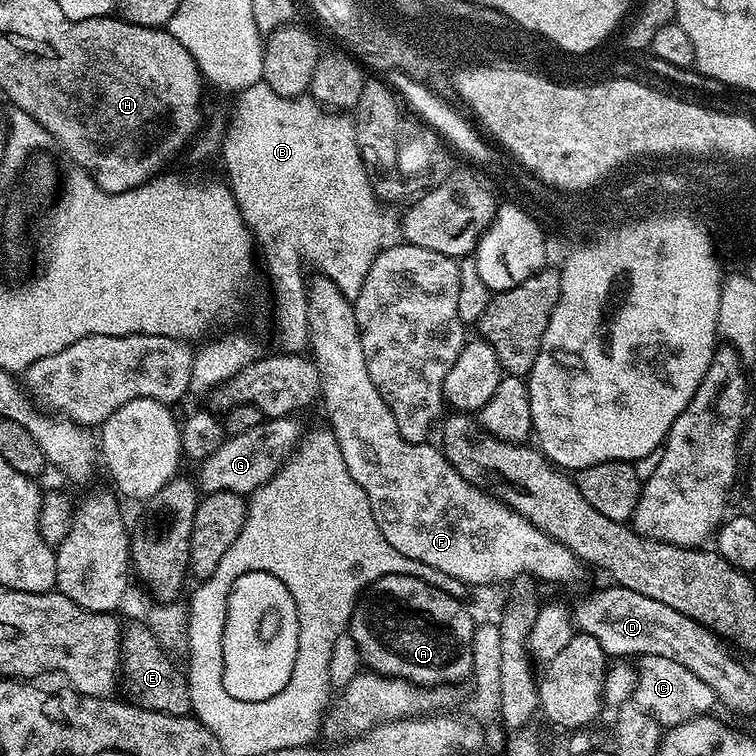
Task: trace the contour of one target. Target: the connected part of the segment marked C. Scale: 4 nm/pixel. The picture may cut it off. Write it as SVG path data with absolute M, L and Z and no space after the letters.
M642 656L635 661L634 669L636 671L634 702L643 712L649 712L665 729L684 724L696 716L707 716L713 711L712 707L717 707L718 701L714 690L710 690L710 686L706 686L706 682L698 678L698 674L686 670L686 666L678 666L678 662L670 662L670 658Z

